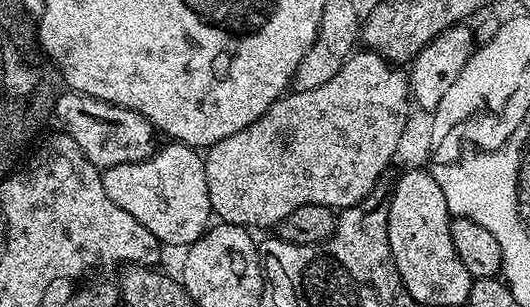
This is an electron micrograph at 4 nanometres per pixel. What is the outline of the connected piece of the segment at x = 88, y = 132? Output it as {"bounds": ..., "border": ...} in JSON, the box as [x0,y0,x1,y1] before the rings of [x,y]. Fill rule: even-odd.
{"bounds":[53,91,156,170],"border":[[[66,91],[59,96],[54,105],[53,116],[58,117],[61,128],[72,139],[76,139],[76,147],[99,170],[111,169],[120,163],[136,163],[155,152],[154,137],[156,130],[149,121],[145,121],[139,113],[88,97],[85,93]]]}

